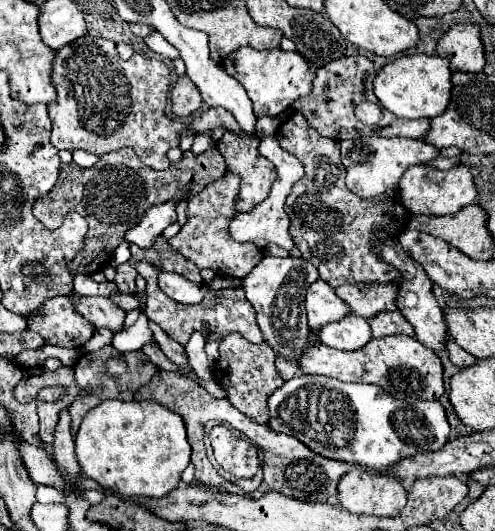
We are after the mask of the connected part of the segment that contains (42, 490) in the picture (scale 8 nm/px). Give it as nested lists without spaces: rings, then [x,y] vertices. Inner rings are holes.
[[[46,485],[38,487],[38,495],[36,497],[38,497],[40,503],[62,503],[64,501],[64,493],[62,491],[46,487]]]

